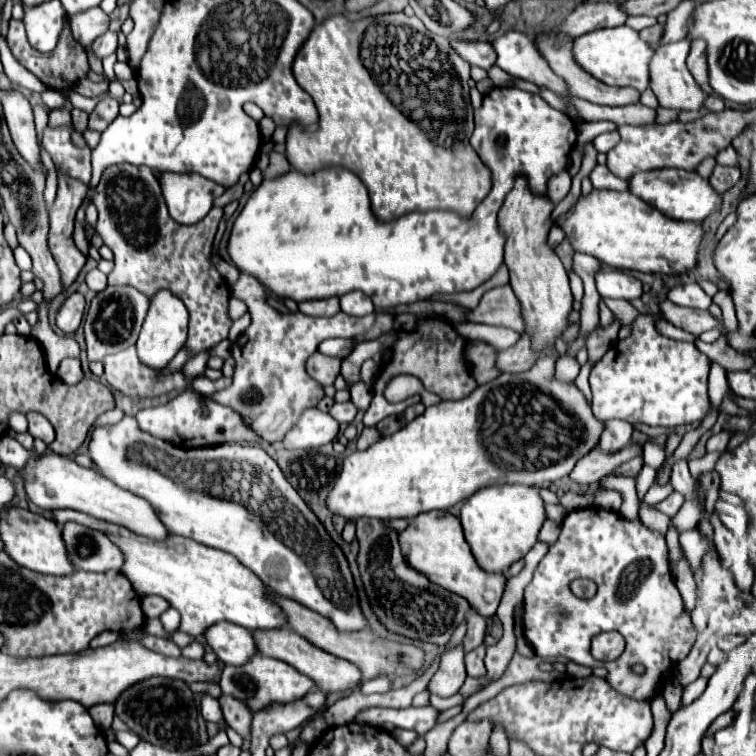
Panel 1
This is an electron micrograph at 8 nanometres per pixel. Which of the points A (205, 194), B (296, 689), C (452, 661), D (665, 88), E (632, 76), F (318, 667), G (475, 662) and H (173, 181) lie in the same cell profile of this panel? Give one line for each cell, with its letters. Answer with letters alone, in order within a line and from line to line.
A H
B
C
D
E
F
G

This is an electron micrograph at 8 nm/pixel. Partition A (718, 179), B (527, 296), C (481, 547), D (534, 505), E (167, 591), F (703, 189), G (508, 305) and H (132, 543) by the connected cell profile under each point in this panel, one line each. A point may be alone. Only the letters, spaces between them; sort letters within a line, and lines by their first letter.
A
B
C D
E H
F
G

